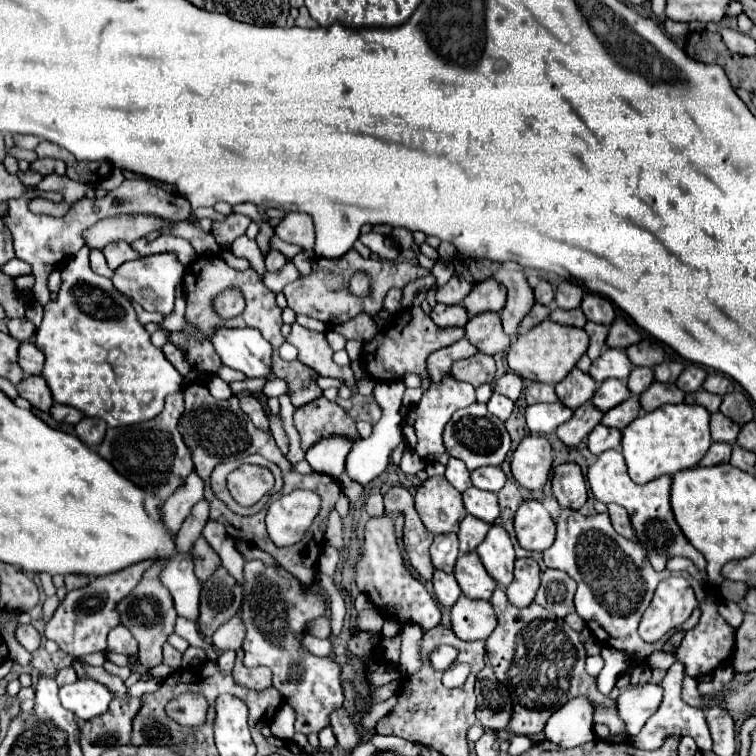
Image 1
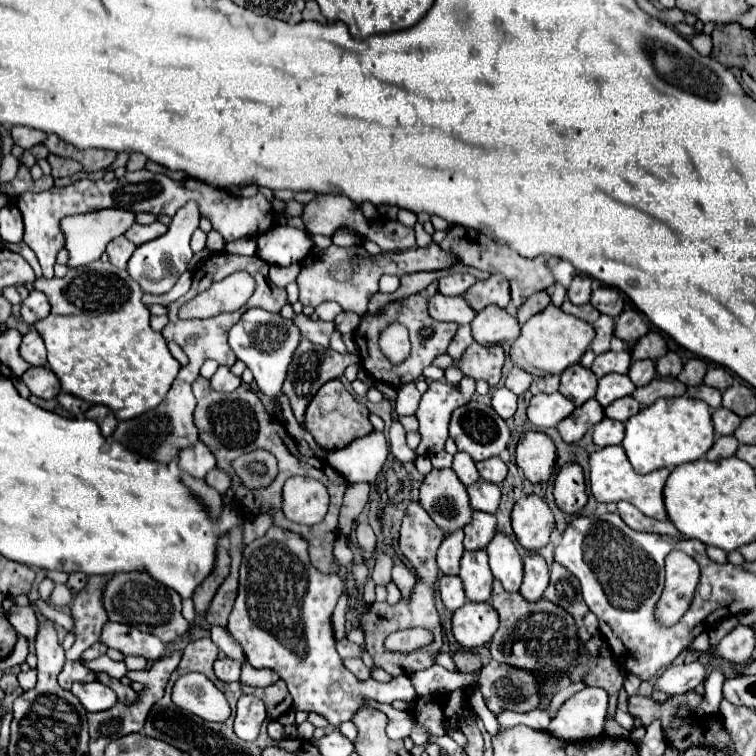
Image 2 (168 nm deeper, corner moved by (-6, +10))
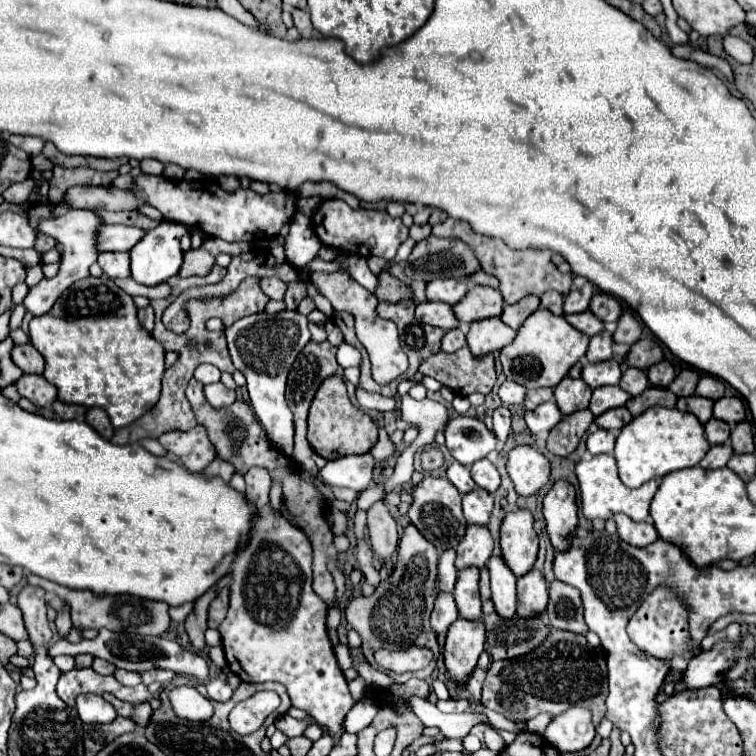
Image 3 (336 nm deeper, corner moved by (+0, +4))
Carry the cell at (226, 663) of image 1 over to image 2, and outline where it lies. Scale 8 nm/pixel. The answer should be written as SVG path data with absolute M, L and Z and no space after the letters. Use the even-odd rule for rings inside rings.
M221 656L217 658L215 662L215 676L221 680L221 682L237 682L239 680L239 672L241 672L241 666L237 662L233 662L231 658L227 656Z

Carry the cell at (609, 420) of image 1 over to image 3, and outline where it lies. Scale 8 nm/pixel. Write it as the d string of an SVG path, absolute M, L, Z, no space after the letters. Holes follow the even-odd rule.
M621 406L621 408L613 408L613 410L607 410L607 412L603 412L601 416L597 416L597 418L595 418L595 424L597 424L599 428L605 428L605 430L619 430L619 428L623 428L631 418L633 418L633 416L629 414L629 410L627 410L625 406Z

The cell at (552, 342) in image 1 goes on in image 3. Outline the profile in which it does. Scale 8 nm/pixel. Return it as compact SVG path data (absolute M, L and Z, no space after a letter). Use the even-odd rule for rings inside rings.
M539 308L533 312L523 326L519 328L515 340L501 350L501 364L503 372L509 380L525 388L543 388L543 386L557 386L569 372L569 368L587 352L589 338L579 330L573 330L563 316L555 316L549 310Z

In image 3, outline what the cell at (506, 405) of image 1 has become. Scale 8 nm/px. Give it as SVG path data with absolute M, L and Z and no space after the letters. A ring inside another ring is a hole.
M505 406L495 408L495 412L493 412L493 432L497 434L499 442L507 440L509 428L511 428L511 412Z

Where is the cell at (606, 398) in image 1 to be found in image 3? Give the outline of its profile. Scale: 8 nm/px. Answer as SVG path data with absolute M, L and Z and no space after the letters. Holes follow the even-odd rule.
M603 386L603 388L593 390L589 410L591 410L595 416L599 416L599 414L603 414L605 410L625 406L625 402L627 402L629 398L631 398L631 394L625 392L625 390L621 390L619 386Z

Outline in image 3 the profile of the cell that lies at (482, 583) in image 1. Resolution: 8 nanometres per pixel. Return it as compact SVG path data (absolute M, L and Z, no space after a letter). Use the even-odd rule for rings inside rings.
M469 566L459 570L457 584L453 590L459 616L467 620L481 618L481 600L479 600L479 568Z

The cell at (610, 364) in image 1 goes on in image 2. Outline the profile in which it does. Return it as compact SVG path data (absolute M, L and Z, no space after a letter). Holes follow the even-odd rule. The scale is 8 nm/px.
M605 352L601 356L595 358L591 370L597 378L605 376L605 374L611 374L611 372L617 372L617 374L627 374L631 366L631 354L629 352Z

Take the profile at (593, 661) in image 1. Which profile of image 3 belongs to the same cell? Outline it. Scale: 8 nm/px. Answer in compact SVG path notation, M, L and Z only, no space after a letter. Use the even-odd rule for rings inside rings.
M539 714L537 718L533 718L533 720L527 722L527 730L535 732L535 734L543 734L549 722L551 722L551 714Z

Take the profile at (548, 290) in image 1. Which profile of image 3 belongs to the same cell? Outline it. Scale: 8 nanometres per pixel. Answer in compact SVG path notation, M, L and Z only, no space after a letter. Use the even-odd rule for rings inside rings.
M545 292L541 296L541 308L547 308L553 314L563 314L563 296L559 292Z

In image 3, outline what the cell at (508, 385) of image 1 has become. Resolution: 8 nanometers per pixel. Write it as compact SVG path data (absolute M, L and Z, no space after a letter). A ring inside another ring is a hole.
M505 380L499 388L499 398L503 402L503 406L511 406L511 404L523 404L525 398L525 388L513 380Z

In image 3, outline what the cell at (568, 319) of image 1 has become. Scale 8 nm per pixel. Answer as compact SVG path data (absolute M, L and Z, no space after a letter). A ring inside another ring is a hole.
M589 310L581 312L581 314L563 314L563 318L575 326L579 332L587 334L587 336L595 336L603 330L603 322L599 318L595 318L593 314L589 314Z

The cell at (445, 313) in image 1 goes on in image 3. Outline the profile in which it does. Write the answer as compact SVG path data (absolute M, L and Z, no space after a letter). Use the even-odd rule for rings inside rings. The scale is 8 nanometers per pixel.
M427 300L423 304L417 304L415 316L425 324L431 324L431 326L437 326L437 328L443 328L443 330L459 328L459 322L457 322L457 316L453 314L453 308L445 302Z

